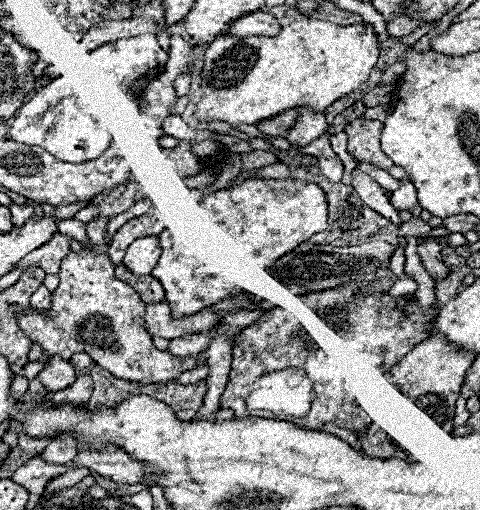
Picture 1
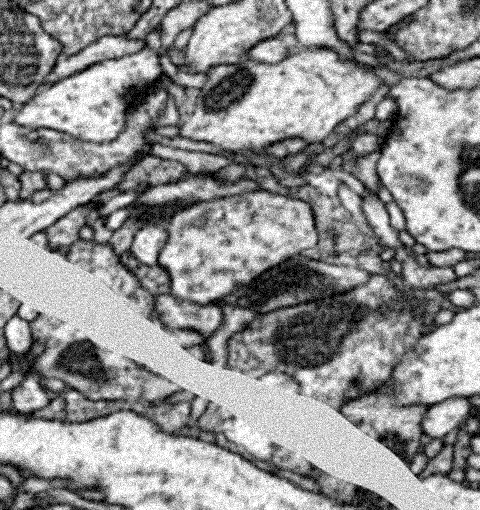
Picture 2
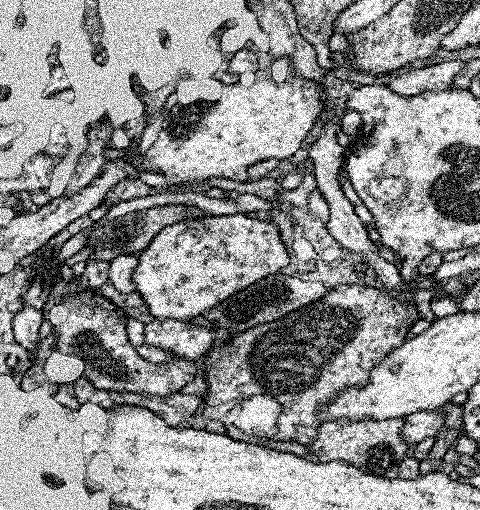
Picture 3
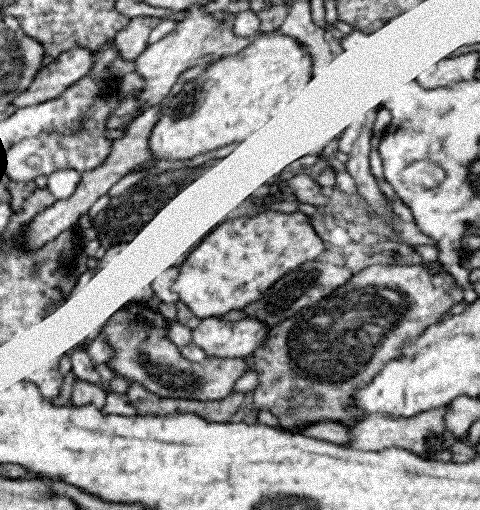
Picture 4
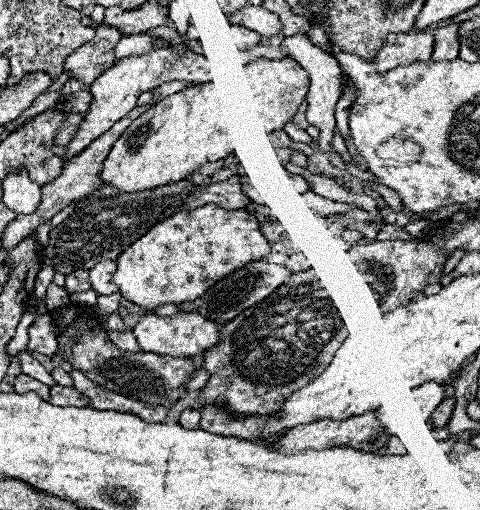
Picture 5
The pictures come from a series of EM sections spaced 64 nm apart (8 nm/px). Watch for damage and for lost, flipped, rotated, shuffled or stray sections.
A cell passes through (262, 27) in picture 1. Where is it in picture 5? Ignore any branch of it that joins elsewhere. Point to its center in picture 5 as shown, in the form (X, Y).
(240, 37)

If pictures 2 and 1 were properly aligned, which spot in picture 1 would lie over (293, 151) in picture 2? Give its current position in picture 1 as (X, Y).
(296, 132)

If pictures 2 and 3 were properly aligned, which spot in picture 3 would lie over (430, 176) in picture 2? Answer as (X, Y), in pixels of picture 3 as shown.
(405, 180)

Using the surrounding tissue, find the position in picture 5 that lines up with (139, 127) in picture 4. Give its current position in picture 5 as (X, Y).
(100, 145)

